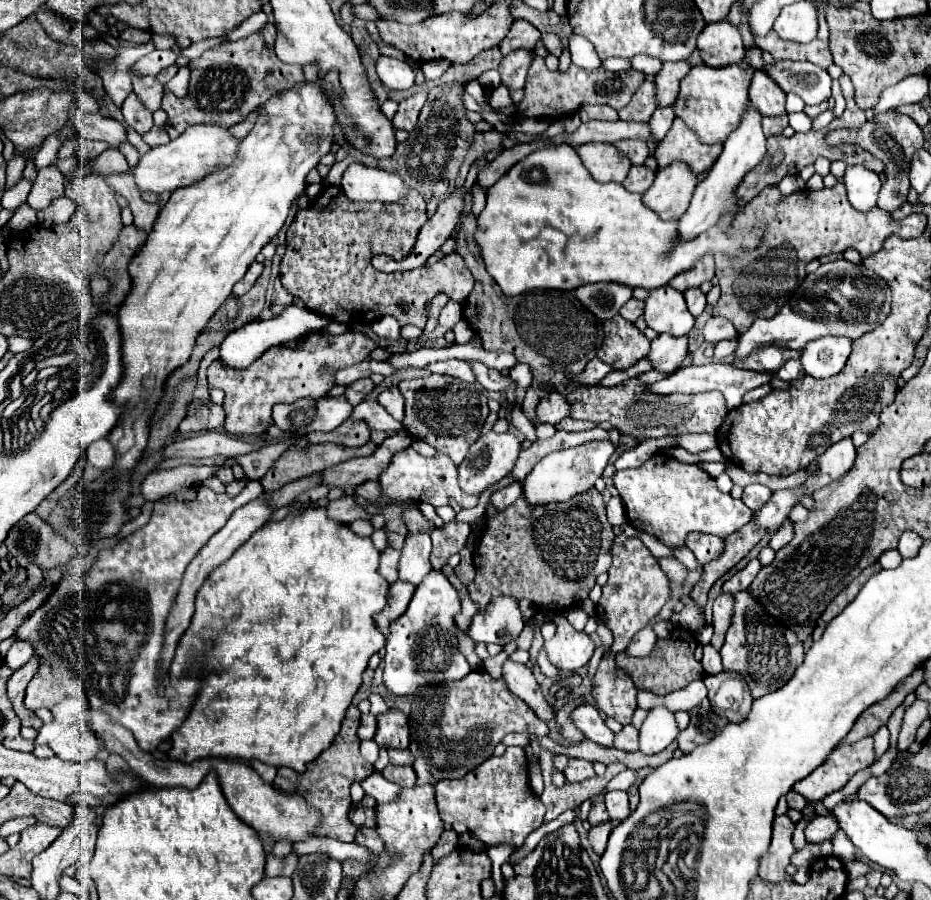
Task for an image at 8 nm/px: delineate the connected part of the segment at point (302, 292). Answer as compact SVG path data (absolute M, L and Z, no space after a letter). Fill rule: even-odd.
M327 186L309 204L307 210L297 212L293 224L287 230L287 252L285 252L283 262L281 262L281 282L289 294L293 294L305 302L305 308L309 308L309 310L313 310L325 318L331 318L335 322L353 324L362 323L362 321L357 322L357 320L365 320L365 322L373 323L383 316L393 316L401 326L415 324L415 326L423 328L425 320L427 320L425 318L425 304L437 292L445 292L447 296L457 296L459 294L457 286L451 288L451 282L469 282L471 280L471 272L467 272L469 268L465 266L465 260L459 254L449 254L433 266L421 266L421 268L415 268L409 272L385 274L385 272L379 272L371 266L371 256L375 256L375 254L389 254L395 258L409 256L411 248L417 242L419 230L423 228L425 222L427 222L425 200L421 198L421 194L417 190L411 192L409 200L405 200L403 204L379 204L379 202L349 200L339 186ZM373 214L379 216L381 230L371 228L369 220ZM401 300L411 302L409 312L401 312L401 308L399 308Z

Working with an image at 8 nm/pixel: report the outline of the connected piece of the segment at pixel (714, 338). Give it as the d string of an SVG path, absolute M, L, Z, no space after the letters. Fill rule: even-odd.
M711 318L711 320L707 320L707 324L703 328L703 336L709 344L717 344L721 340L735 340L737 332L729 320Z

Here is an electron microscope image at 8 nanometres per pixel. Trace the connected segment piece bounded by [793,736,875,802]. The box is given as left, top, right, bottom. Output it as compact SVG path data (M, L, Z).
M861 738L855 744L837 746L827 760L813 770L807 778L799 780L793 790L805 796L809 802L823 800L831 792L841 790L859 770L871 766L875 762L873 738Z

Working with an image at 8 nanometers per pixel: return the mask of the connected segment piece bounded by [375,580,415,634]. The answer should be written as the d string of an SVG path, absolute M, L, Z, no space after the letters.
M397 580L391 588L389 588L389 596L387 596L387 606L375 614L375 624L377 628L387 634L389 632L389 624L393 620L397 620L409 606L411 598L415 594L415 586L409 584L409 582L403 582L403 580Z

